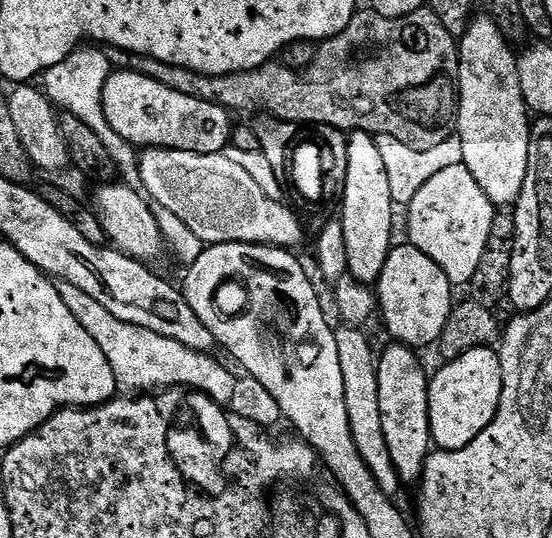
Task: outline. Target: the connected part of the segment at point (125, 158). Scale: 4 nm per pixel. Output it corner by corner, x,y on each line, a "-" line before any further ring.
79,47
72,55
68,55
68,59
63,59
61,63
56,63
56,67
47,69
40,85
49,97
51,105
57,107
62,113
76,115
80,123
96,131
100,143
104,143
104,151
108,151
112,159
117,176
136,192
145,194
146,187
142,182
138,162
139,150
132,143
128,143
128,139
116,135
112,123
108,123
108,115
104,115
104,87
108,83
111,72
112,66
105,48

